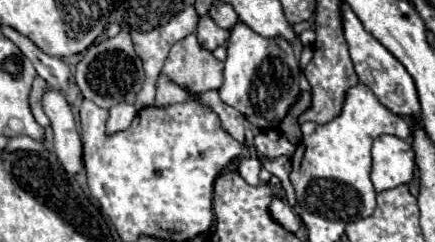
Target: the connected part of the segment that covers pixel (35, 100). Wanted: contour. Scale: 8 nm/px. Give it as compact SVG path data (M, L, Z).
M37 76L35 82L33 82L33 88L31 88L31 94L29 94L29 106L31 106L31 112L33 112L35 120L37 120L37 124L41 124L43 128L49 126L49 118L45 116L45 112L43 112L43 108L41 108L41 96L43 96L45 86L47 86L45 80Z

